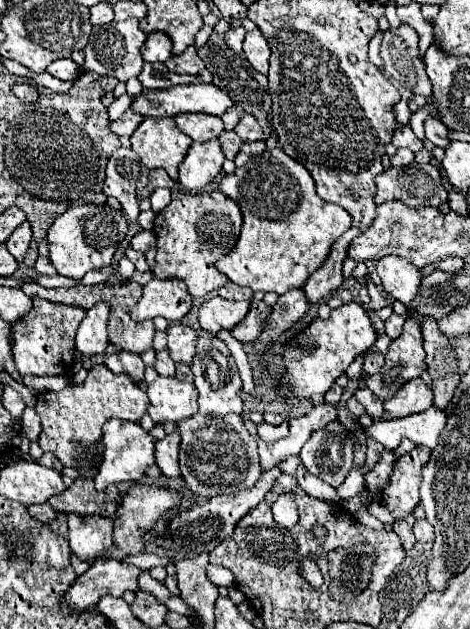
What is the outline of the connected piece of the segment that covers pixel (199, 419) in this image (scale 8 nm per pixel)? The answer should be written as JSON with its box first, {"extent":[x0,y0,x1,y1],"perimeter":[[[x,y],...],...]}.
{"extent":[178,415,262,497],"perimeter":[[[192,415],[178,423],[180,431],[180,471],[186,487],[200,497],[238,493],[254,487],[262,469],[256,439],[246,431],[240,415]]]}

